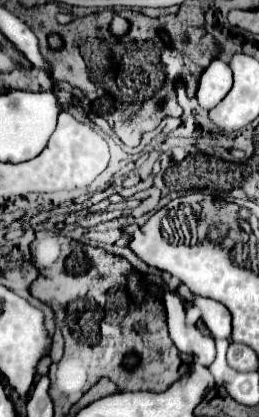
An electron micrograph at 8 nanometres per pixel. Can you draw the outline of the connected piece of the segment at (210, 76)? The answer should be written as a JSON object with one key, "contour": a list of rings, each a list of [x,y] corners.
{"contour":[[[214,59],[200,75],[196,99],[198,99],[200,107],[212,109],[214,105],[218,105],[224,99],[224,95],[228,93],[230,87],[232,87],[230,67],[224,61]]]}

